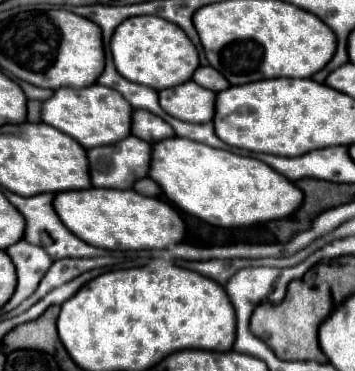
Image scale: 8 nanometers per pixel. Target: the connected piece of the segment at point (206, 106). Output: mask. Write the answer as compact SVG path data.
M186 81L174 89L160 91L162 109L188 123L206 123L214 117L216 93L210 89L202 89L194 81Z

